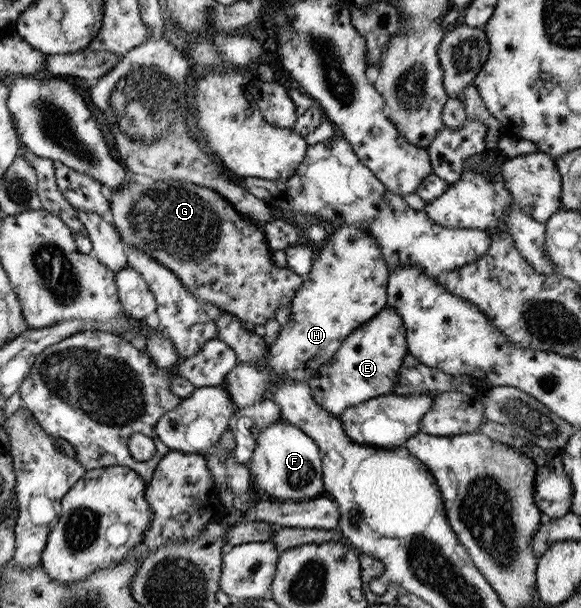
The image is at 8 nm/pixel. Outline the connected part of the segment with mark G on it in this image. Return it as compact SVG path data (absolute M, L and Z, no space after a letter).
M153 180L153 182L125 182L119 190L104 190L108 202L111 215L112 225L120 232L120 239L123 244L134 246L137 250L140 250L146 256L153 258L155 262L158 262L161 266L164 266L167 270L170 270L177 278L178 281L185 286L185 290L193 295L198 301L210 308L218 308L218 310L224 310L232 316L235 316L239 321L245 322L245 324L251 324L256 326L263 326L267 320L274 318L273 311L278 306L290 305L291 297L296 293L297 287L301 284L303 276L295 274L291 269L279 268L272 263L271 248L267 244L263 229L256 225L253 221L250 221L247 217L242 217L233 207L232 204L223 198L219 193L213 190L196 186L195 184L180 182L177 180Z

